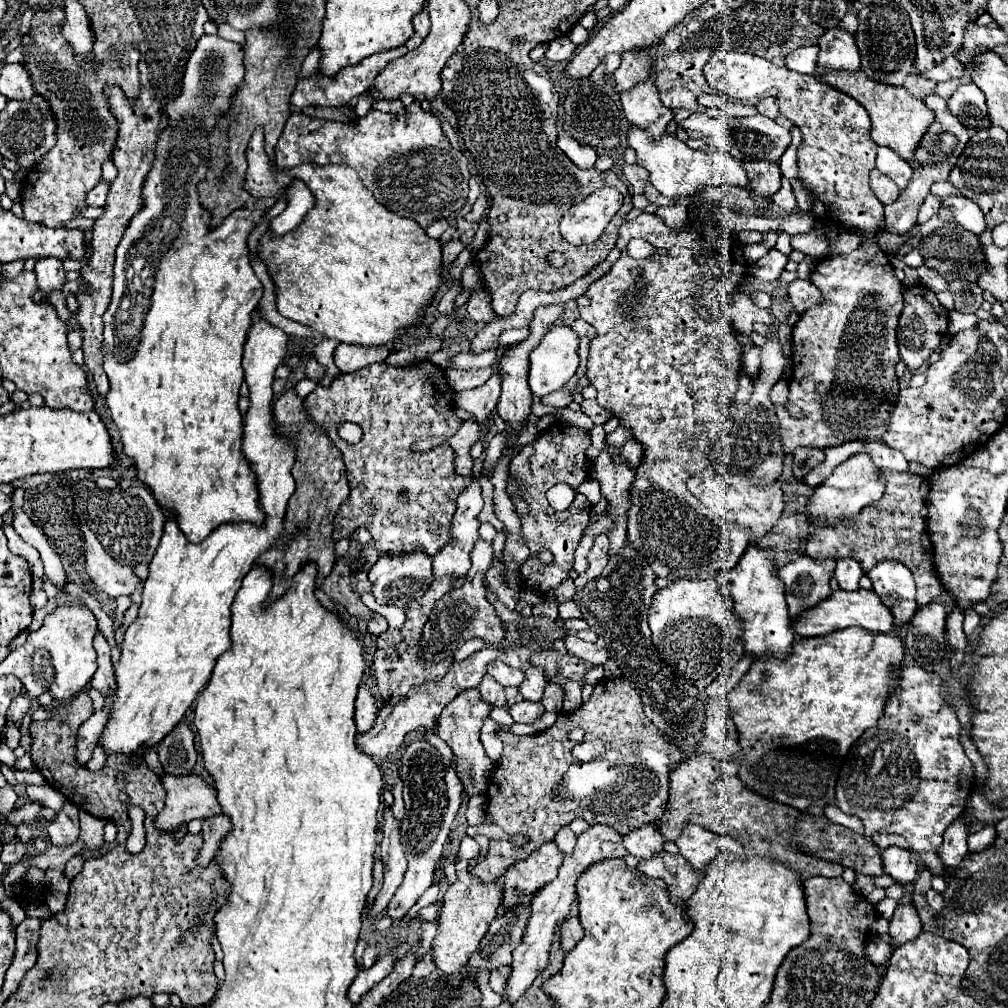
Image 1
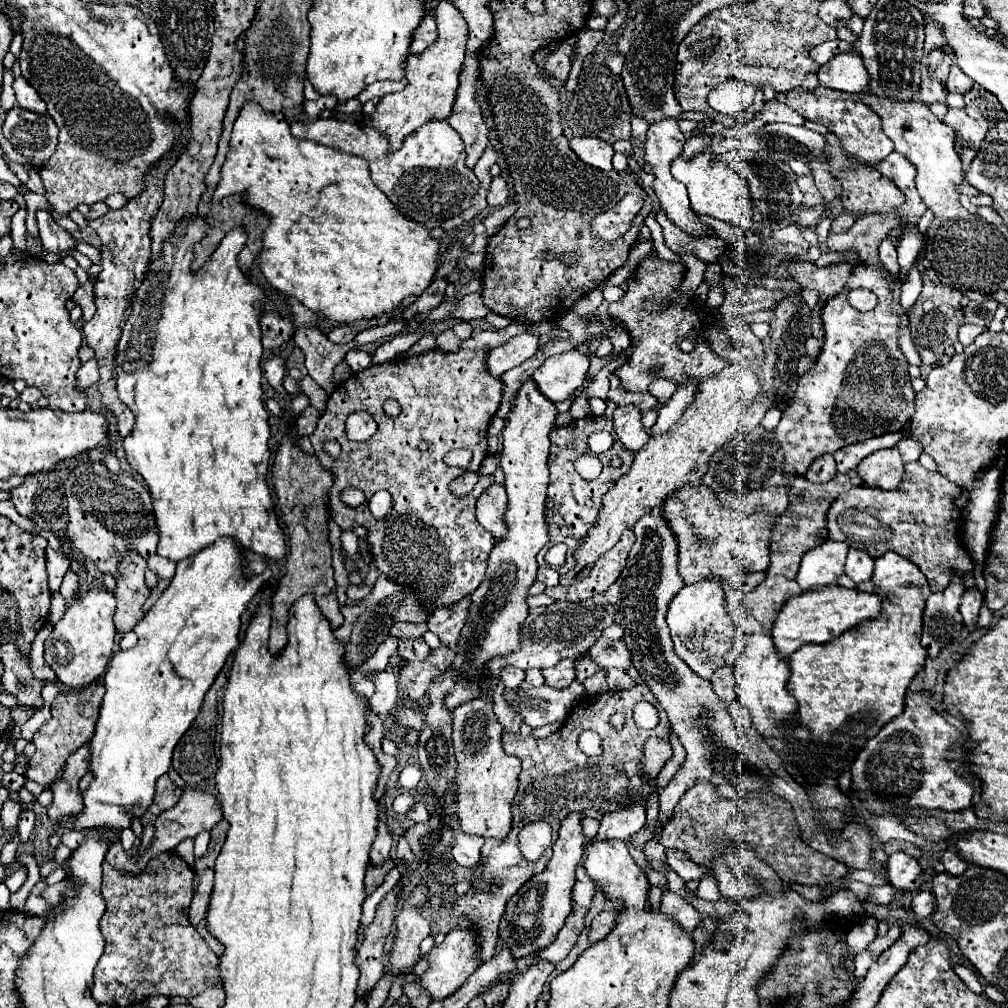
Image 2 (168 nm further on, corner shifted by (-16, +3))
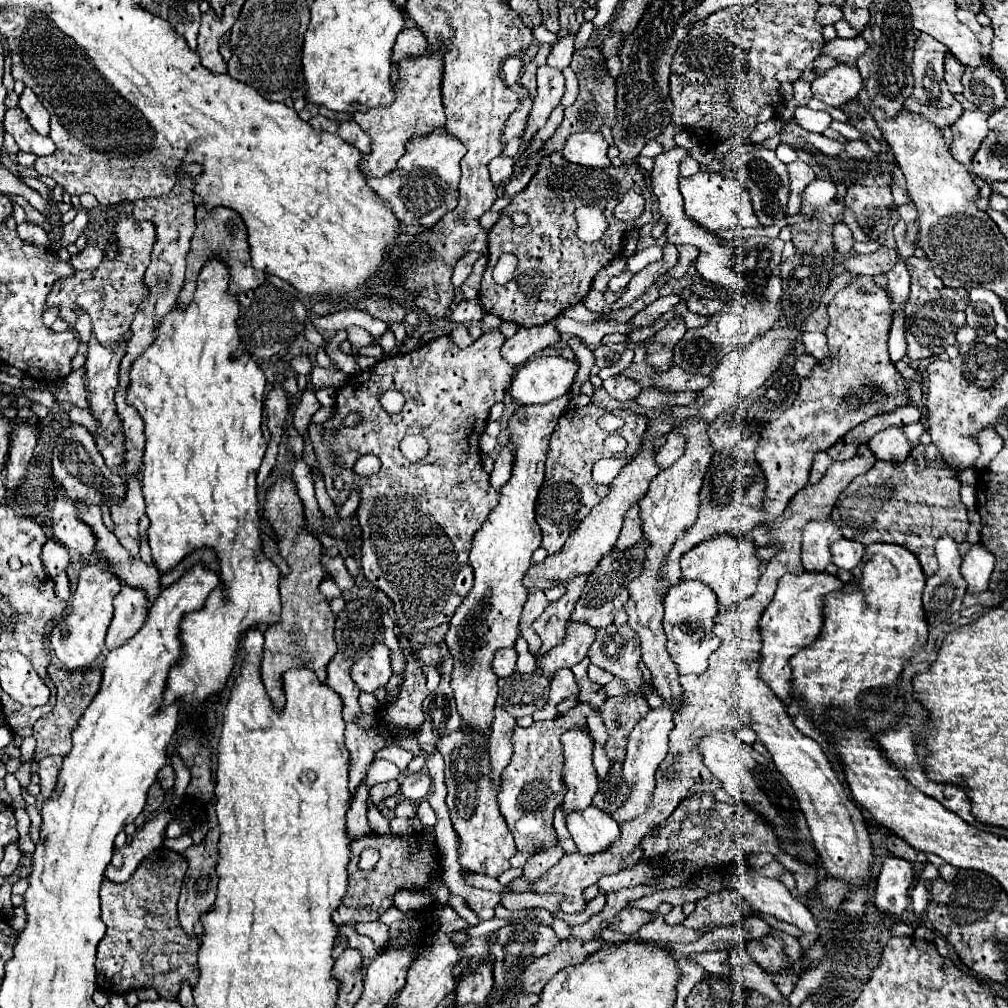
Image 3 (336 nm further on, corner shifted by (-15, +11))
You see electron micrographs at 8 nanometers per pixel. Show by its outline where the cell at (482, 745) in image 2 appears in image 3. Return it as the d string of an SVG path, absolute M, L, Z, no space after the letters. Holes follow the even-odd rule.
M457 729L451 735L447 735L445 739L437 741L437 751L443 755L443 761L445 761L445 785L449 789L447 807L451 813L453 829L457 831L457 837L459 837L461 871L485 873L489 877L499 877L503 871L509 869L509 859L517 853L517 849L513 843L513 835L511 835L507 823L503 821L503 815L499 813L497 789L495 789L495 785L491 785L491 779L487 777L487 769L489 769L487 745L489 745L489 737L483 737L481 733L465 733L465 731Z

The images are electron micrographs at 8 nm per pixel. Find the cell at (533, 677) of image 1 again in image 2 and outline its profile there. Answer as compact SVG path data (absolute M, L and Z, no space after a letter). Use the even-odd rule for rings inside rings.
M562 659L556 667L542 669L542 675L546 679L546 685L550 685L552 689L564 689L576 679L574 659Z

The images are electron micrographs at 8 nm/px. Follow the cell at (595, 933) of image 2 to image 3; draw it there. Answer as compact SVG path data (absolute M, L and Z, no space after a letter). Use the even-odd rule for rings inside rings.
M627 907L615 917L615 921L611 923L611 931L637 935L639 927L645 925L647 921L651 921L653 915L655 913L651 913L651 911L643 911L643 909L637 909L637 907Z

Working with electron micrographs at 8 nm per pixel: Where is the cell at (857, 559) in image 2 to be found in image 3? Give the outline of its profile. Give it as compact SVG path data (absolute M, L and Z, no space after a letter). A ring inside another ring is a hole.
M839 539L835 543L831 543L831 559L837 567L841 569L855 569L861 559L863 559L865 547L859 541L851 541L851 539Z

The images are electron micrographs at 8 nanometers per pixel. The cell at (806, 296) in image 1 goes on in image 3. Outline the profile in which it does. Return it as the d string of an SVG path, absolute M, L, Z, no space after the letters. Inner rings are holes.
M881 247L875 253L851 257L843 265L847 271L855 275L879 275L879 273L889 273L897 261L899 261L899 255L895 249Z

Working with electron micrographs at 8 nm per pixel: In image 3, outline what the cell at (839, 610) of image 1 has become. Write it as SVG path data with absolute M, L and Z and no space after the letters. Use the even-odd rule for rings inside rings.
M825 571L821 573L787 573L779 579L775 599L767 605L759 619L761 631L761 667L759 677L773 689L773 693L787 705L791 701L791 665L789 659L803 647L811 645L823 625L823 597L831 591L839 591L843 583Z

